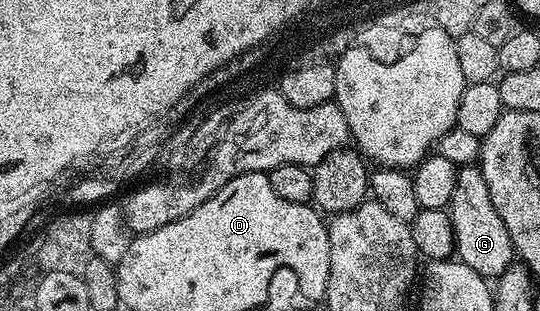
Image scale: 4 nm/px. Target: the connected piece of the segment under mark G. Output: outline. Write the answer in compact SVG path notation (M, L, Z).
M478 164L464 165L459 169L457 187L453 187L449 212L458 260L473 267L473 271L477 271L477 275L482 277L502 277L503 272L511 268L517 254L505 223L501 223L501 215L497 215L497 207L493 207L493 198L490 197L489 187L485 184L485 175L481 175Z

